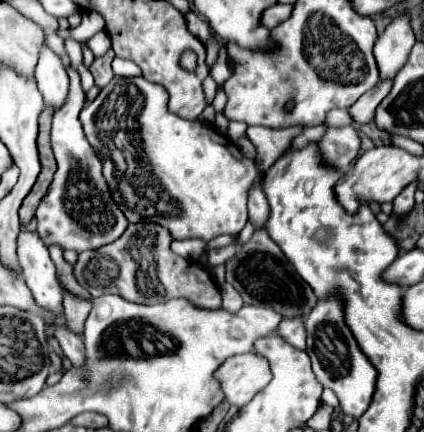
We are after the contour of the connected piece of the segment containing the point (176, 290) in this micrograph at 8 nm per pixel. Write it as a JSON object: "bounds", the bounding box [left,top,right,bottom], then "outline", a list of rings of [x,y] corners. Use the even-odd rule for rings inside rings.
{"bounds":[73,223,221,309],"outline":[[[135,223],[125,229],[125,233],[99,249],[79,253],[77,263],[73,265],[73,275],[77,283],[95,297],[95,285],[105,285],[103,293],[117,293],[133,303],[159,303],[171,297],[187,297],[197,307],[219,309],[221,291],[211,279],[211,273],[197,261],[189,261],[171,251],[171,233],[157,223]],[[155,281],[161,289],[155,289]]]}

